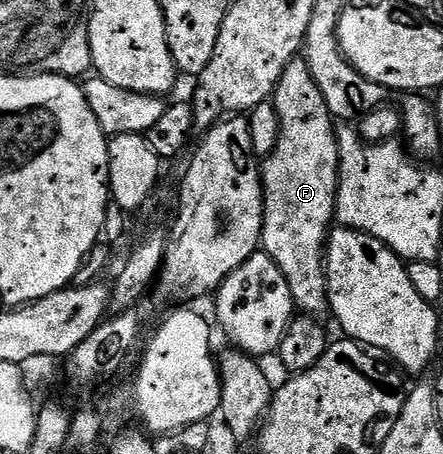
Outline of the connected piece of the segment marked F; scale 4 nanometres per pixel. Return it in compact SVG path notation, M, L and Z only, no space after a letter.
M304 61L289 64L271 101L277 110L279 130L275 149L261 167L265 197L262 248L287 277L296 308L319 319L330 312L325 248L339 190L335 123Z

